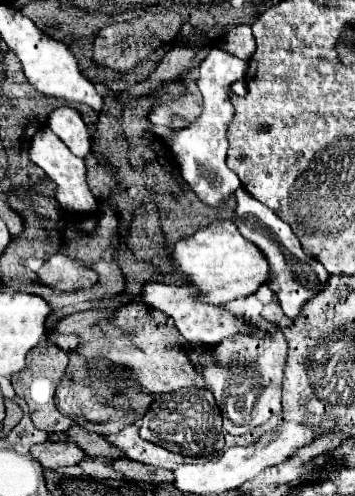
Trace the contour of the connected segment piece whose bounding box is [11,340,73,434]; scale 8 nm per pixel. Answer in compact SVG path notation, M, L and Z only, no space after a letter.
M40 340L37 344L37 348L33 348L33 352L29 352L27 356L27 364L21 372L13 374L11 376L11 382L13 382L13 388L17 392L17 396L21 396L29 410L31 410L31 418L33 418L33 424L39 428L39 430L45 430L45 432L65 432L69 426L71 426L71 418L69 416L63 416L57 408L55 408L55 402L53 402L53 396L55 396L55 388L57 384L63 380L65 376L65 370L69 363L69 356L65 354L63 350L55 348L55 346L49 346L49 342Z

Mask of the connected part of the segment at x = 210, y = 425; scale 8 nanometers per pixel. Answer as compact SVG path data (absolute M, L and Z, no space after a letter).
M181 388L177 392L157 394L147 414L143 416L139 434L143 440L163 446L171 452L179 452L183 456L209 456L225 448L221 410L215 404L213 394L205 388Z

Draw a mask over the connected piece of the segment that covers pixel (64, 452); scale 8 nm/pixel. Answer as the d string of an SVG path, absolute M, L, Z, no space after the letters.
M41 442L31 448L31 456L45 468L57 470L61 466L75 466L85 458L85 454L75 444L63 442Z

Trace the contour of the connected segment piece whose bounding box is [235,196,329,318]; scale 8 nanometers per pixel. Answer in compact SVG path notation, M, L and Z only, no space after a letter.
M236 196L236 199L235 224L246 239L257 244L257 248L261 248L261 252L265 252L265 258L269 260L269 268L273 268L273 280L269 280L269 288L277 294L283 312L289 318L293 318L299 314L303 302L309 300L313 294L317 294L325 286L329 272L323 268L321 262L317 262L317 260L313 260L313 256L305 254L305 250L301 248L297 236L289 228L289 224L279 220L267 206L263 206L261 202L255 202L251 196Z

